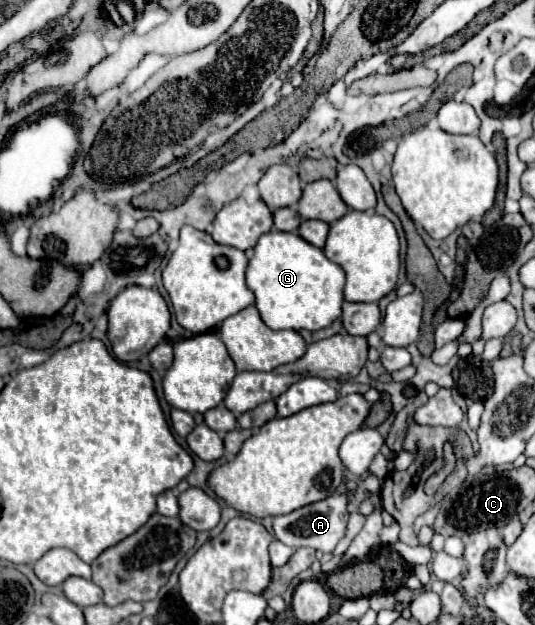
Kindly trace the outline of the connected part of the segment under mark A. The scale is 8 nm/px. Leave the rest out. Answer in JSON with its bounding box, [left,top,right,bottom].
[273,495,347,551]

